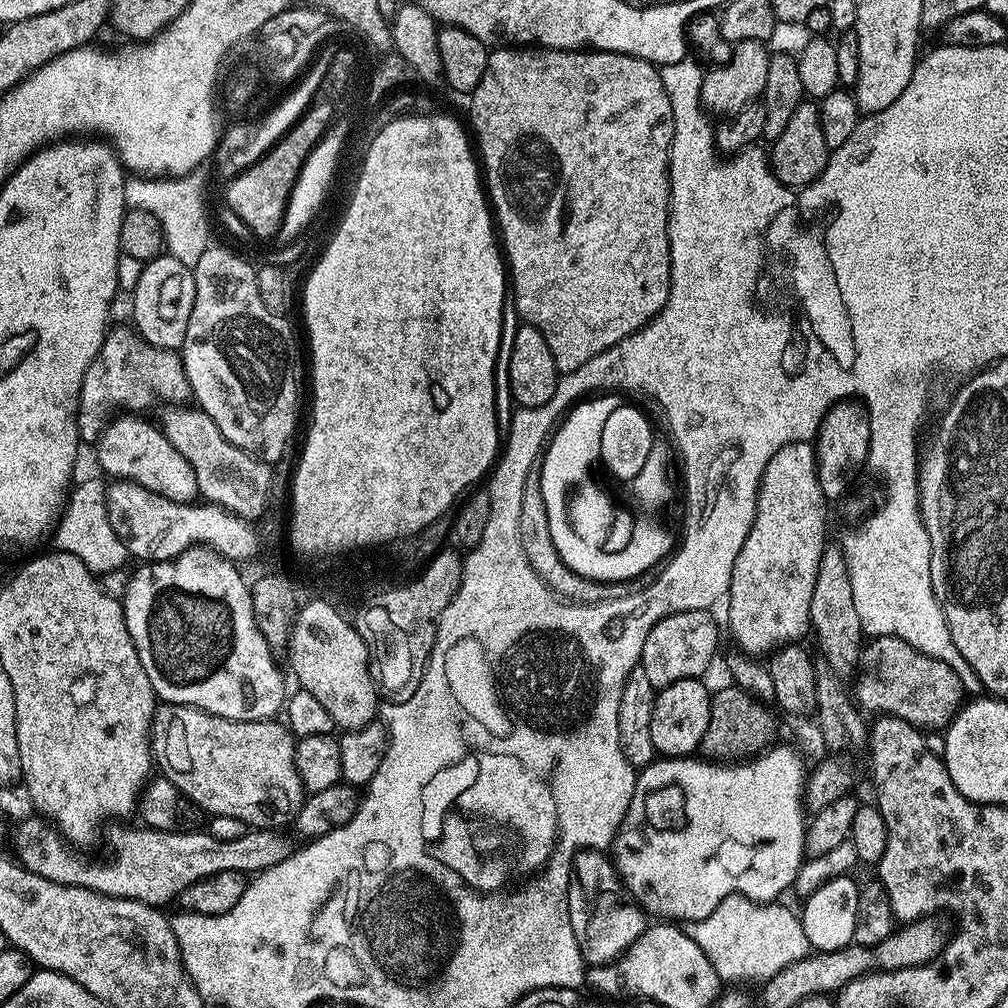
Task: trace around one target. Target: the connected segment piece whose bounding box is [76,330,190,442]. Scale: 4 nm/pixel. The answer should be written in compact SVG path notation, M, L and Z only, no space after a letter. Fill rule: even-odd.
M109 331L104 337L100 353L90 362L86 378L82 378L84 408L76 408L76 428L84 428L81 441L92 442L99 437L105 423L108 408L117 404L120 410L140 410L152 398L152 392L160 396L189 395L188 379L183 359L175 351L154 348L139 338L127 336L124 332Z

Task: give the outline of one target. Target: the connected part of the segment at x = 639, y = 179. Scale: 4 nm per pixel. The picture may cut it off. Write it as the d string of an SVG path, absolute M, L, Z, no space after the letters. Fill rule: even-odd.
M496 46L488 53L486 74L482 74L482 82L478 82L478 86L470 94L470 100L471 131L478 145L482 172L486 177L486 188L494 209L494 220L502 237L502 252L510 273L511 299L512 296L516 299L516 312L521 316L519 319L525 324L533 324L542 334L542 338L546 338L546 346L550 346L550 354L554 354L557 373L573 372L578 370L578 366L590 362L590 358L602 354L602 350L610 350L610 346L639 332L664 309L668 301L672 285L668 237L668 149L672 147L674 138L674 110L670 110L670 98L666 94L666 86L662 86L660 69L649 60L627 56L621 52Z

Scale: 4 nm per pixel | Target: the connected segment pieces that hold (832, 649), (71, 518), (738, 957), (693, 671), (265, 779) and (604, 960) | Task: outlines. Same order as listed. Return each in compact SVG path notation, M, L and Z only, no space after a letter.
M829 543L818 562L818 578L814 582L814 598L810 598L810 628L820 642L820 654L841 678L855 673L860 663L860 649L866 634L854 610L854 590L850 586L850 570L846 566L843 547Z
M88 478L71 489L63 512L55 525L55 549L74 554L93 575L103 576L111 571L123 569L129 561L128 548L118 538L110 524L108 514L107 483L101 478Z
M742 895L728 896L706 918L691 921L686 931L690 938L702 948L702 952L709 959L710 966L714 968L724 982L742 982L738 980L769 980L786 966L803 960L809 955L810 945L806 938L806 930L802 926L799 915L788 908L783 908L780 902L760 903L747 900Z
M708 610L679 612L662 618L652 627L650 634L646 634L646 646L642 646L638 665L646 670L650 686L659 690L679 680L695 680L705 675L703 672L711 666L720 644L720 632L712 621L712 614Z
M161 703L152 716L150 731L155 767L197 809L205 808L212 816L230 814L230 818L238 818L252 830L283 829L283 824L295 821L306 793L294 766L294 737L283 723L276 723L275 719L227 720L200 708L189 708L187 704Z
M582 852L577 855L572 863L568 905L570 926L574 926L574 938L578 938L580 952L588 966L611 965L619 961L646 929L645 909L620 879L615 863L604 854Z

